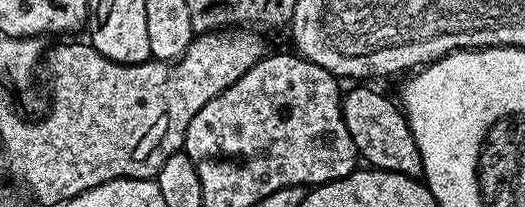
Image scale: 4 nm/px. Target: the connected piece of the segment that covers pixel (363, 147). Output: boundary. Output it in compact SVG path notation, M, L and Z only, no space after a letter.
M354 84L342 96L342 115L344 124L348 124L348 132L358 149L359 159L375 170L391 170L397 174L407 174L409 178L418 178L422 172L420 148L416 148L416 140L406 122L406 115L399 103L385 98L378 90L369 90L369 85Z

